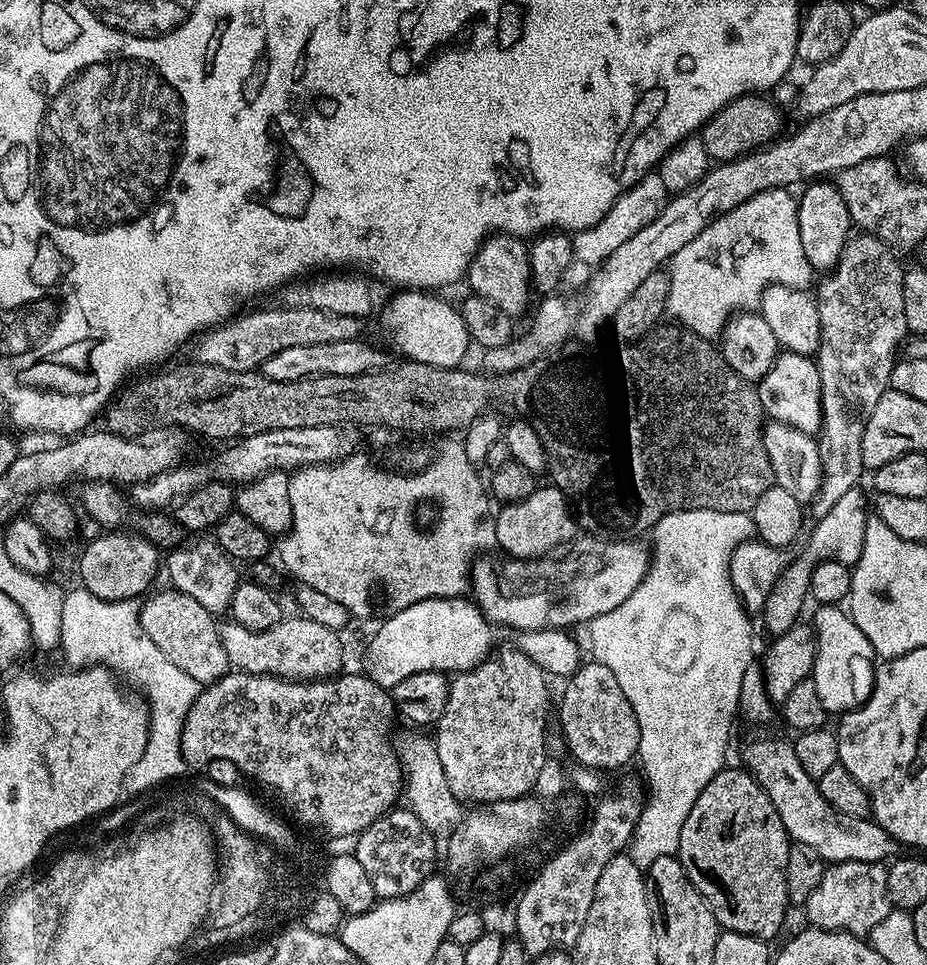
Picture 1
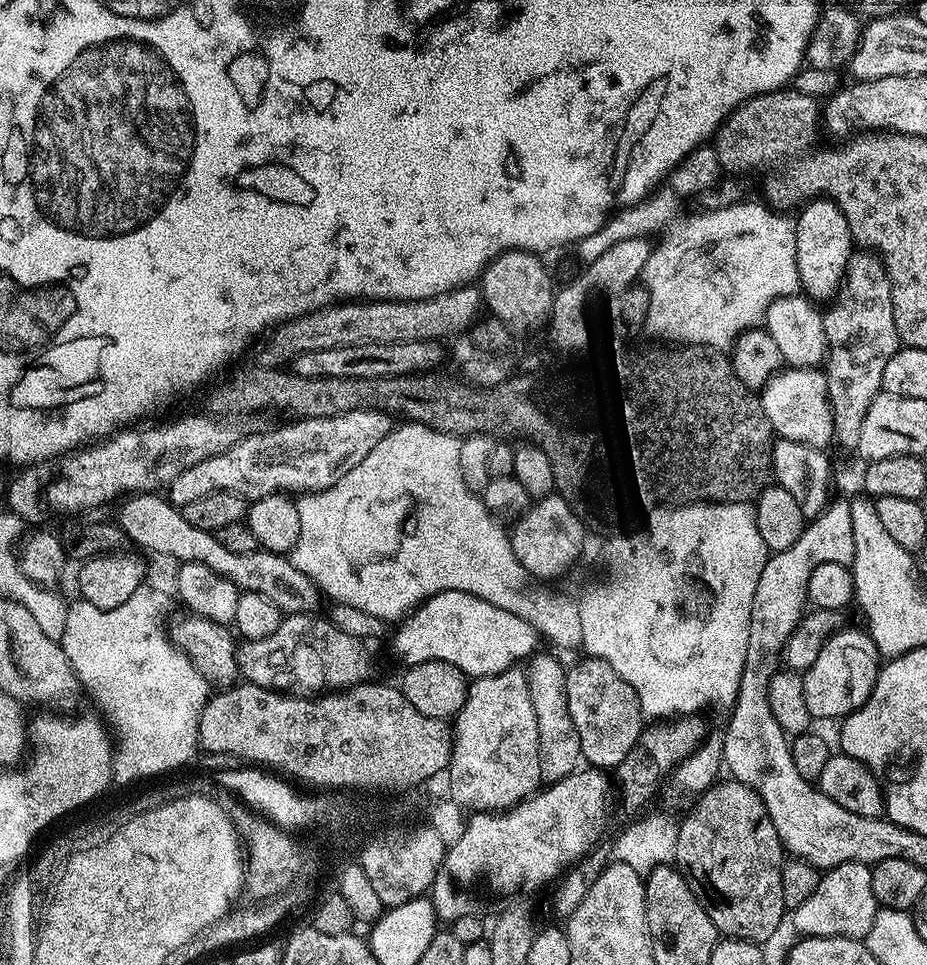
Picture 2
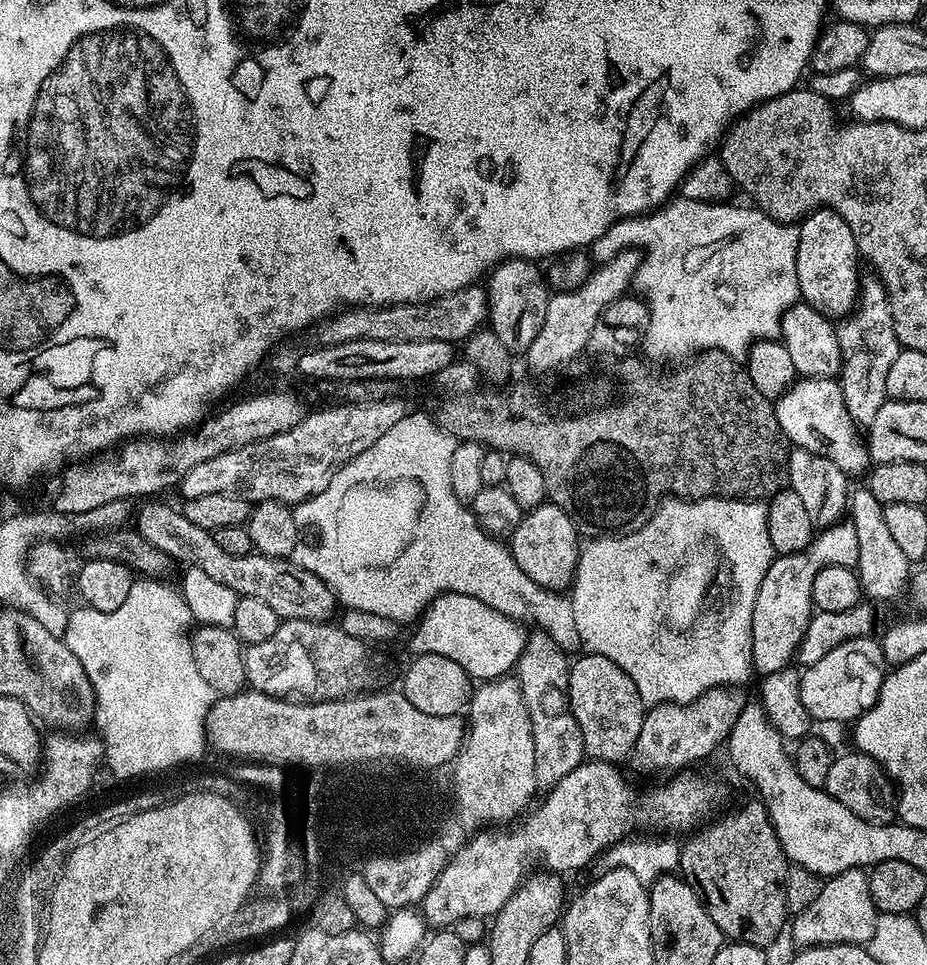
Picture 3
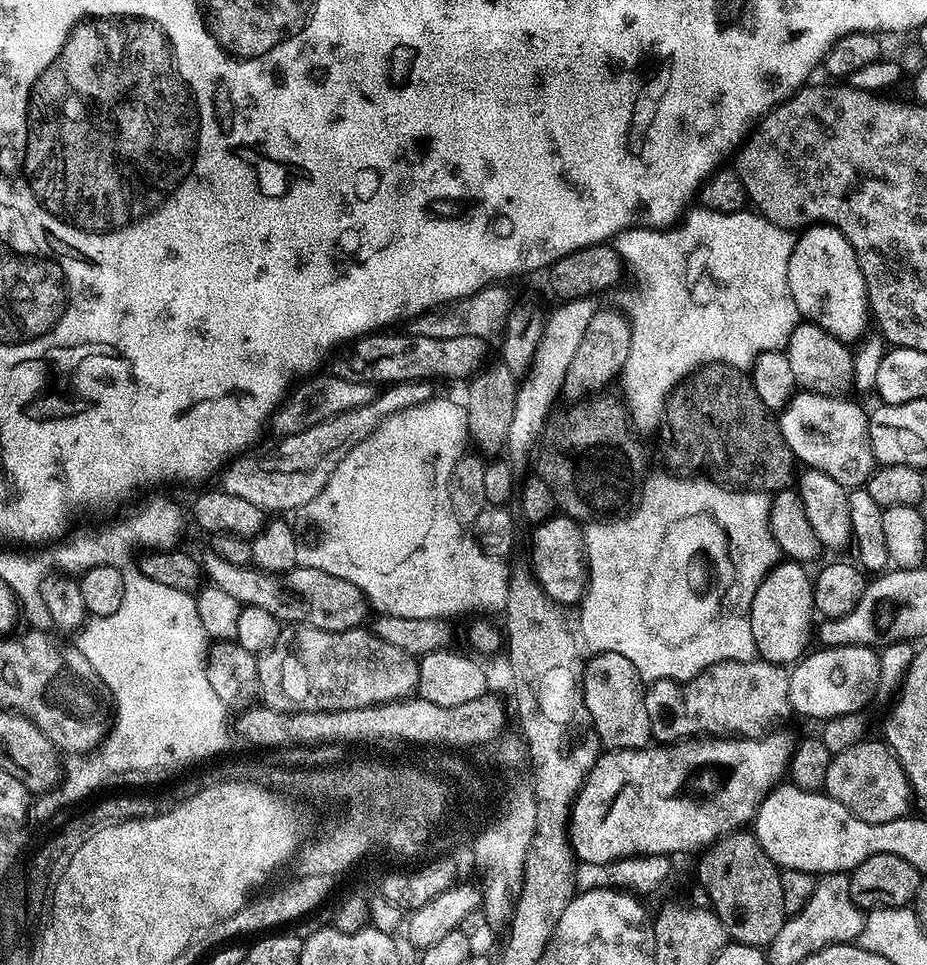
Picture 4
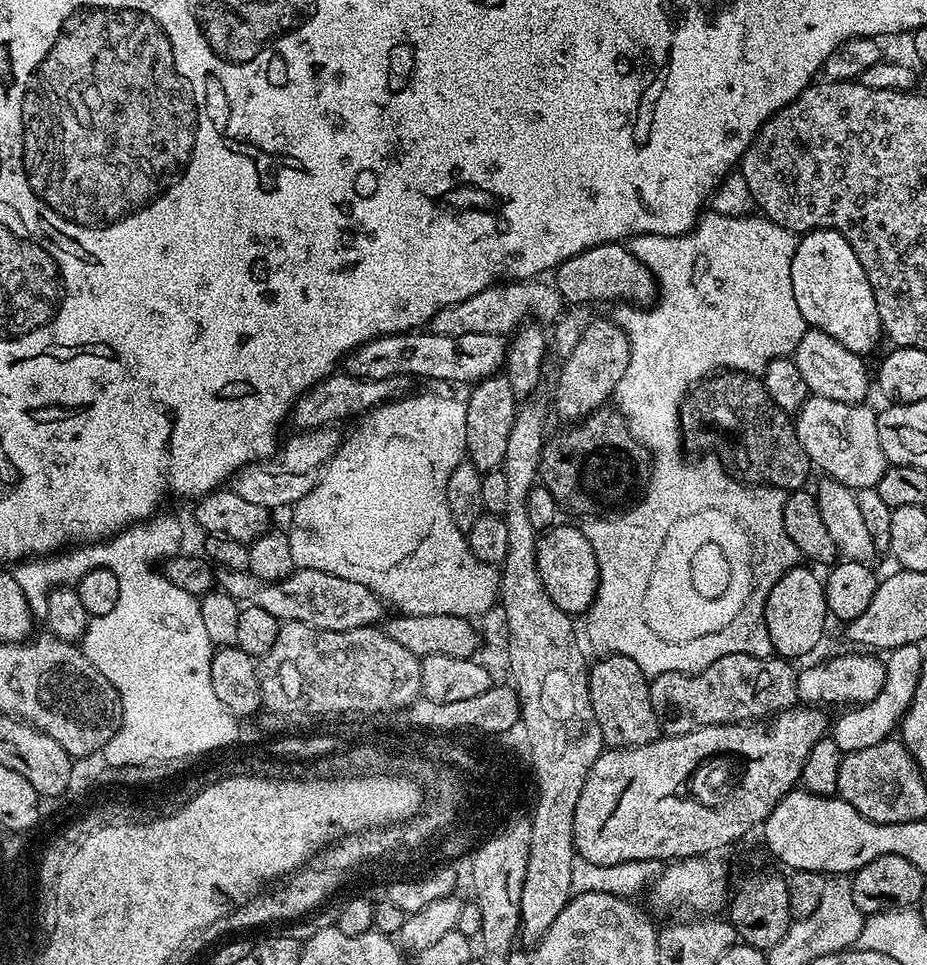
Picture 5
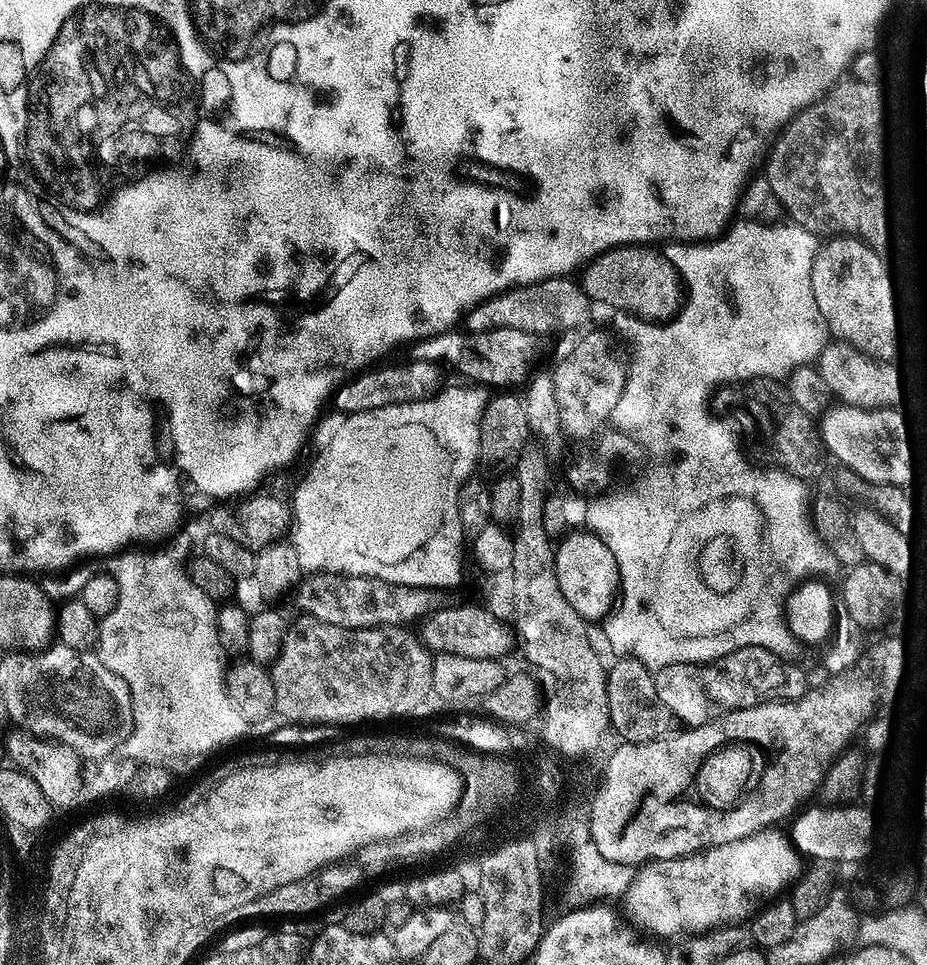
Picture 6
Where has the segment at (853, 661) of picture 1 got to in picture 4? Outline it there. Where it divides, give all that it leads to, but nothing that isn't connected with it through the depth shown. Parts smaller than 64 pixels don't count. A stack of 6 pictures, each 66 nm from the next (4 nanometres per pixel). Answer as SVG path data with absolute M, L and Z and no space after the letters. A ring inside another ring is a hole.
M855 644L850 647L820 648L805 655L792 669L790 680L790 702L797 715L816 718L826 722L831 718L855 714L864 710L871 696L877 693L878 681L882 677L882 658L873 648ZM824 658L854 658L854 674L848 674L848 666L838 666L838 662L826 662Z

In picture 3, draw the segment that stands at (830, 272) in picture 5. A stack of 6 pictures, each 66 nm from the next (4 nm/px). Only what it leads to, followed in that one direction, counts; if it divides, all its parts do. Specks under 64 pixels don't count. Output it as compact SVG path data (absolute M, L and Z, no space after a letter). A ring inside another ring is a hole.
M819 208L799 221L800 237L798 238L798 254L796 255L796 269L798 276L812 276L812 280L824 280L824 296L830 296L830 302L818 306L818 312L828 310L829 318L843 318L852 311L860 290L861 273L856 273L858 253L854 234L850 234L850 226L842 222L842 218L834 210Z

